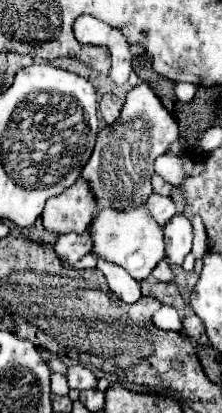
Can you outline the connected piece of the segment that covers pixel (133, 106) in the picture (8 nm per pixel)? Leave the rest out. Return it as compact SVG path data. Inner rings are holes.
M140 83L130 89L116 123L104 127L98 133L96 147L82 173L98 199L98 209L130 209L132 205L146 203L148 195L152 193L150 177L154 173L154 159L164 155L176 137L178 125L176 121L172 121L172 115L154 95L150 85Z

